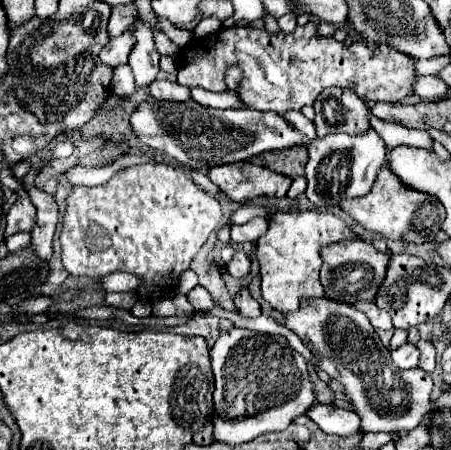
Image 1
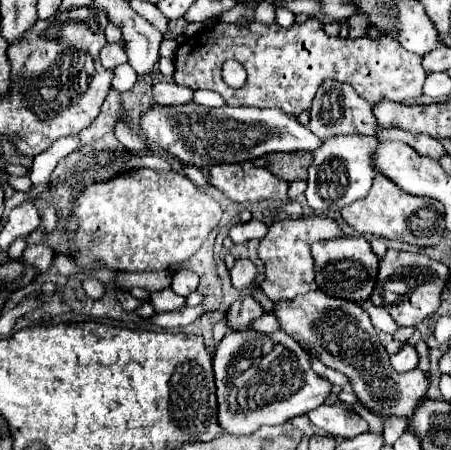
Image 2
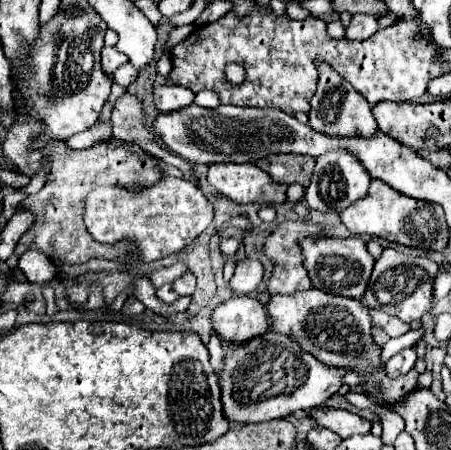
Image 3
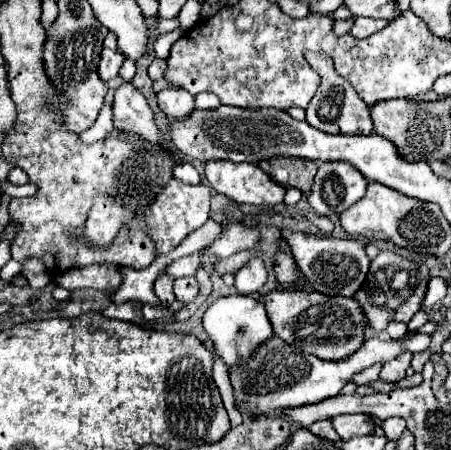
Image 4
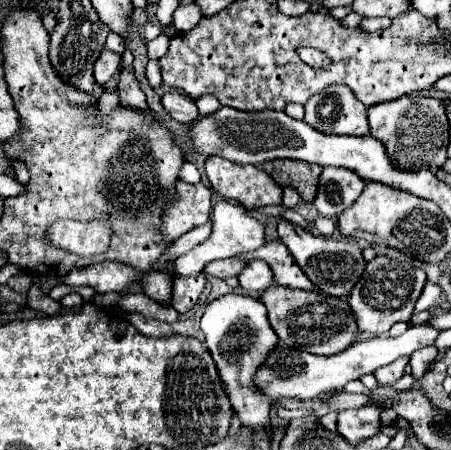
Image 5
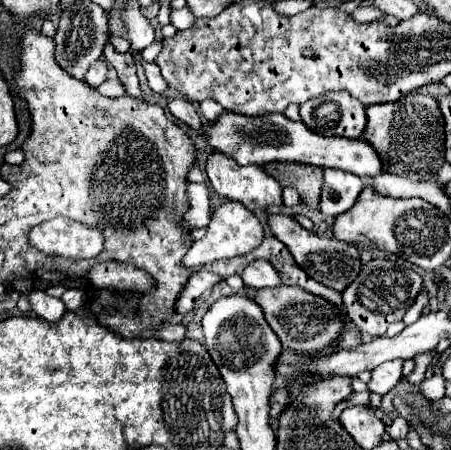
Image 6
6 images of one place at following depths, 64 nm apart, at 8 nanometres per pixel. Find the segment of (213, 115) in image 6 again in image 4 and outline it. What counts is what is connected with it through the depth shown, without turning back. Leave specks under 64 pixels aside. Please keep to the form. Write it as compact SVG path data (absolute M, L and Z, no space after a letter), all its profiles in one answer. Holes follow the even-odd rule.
M202 92L196 96L196 108L202 108L202 110L212 110L212 108L218 108L220 106L220 100L216 94L212 92Z

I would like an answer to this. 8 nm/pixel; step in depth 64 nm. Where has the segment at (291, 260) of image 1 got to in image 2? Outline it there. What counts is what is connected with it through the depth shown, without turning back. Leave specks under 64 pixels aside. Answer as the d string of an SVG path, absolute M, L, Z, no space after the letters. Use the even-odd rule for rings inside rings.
M300 216L300 218L284 218L270 224L268 234L260 240L258 256L264 262L264 280L260 284L262 292L274 302L292 302L296 294L306 294L318 290L314 280L314 258L310 246L316 240L334 240L344 236L340 224L328 216Z

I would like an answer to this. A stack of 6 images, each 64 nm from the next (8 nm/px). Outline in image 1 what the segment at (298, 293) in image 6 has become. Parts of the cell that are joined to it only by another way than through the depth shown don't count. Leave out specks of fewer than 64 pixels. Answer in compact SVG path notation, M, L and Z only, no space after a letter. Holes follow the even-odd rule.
M328 298L310 300L308 304L304 304L304 308L300 308L300 312L286 316L286 326L300 336L300 340L310 348L310 352L314 352L314 356L318 358L320 370L324 370L332 380L336 380L344 386L346 400L354 406L354 412L360 416L362 434L366 434L366 432L410 432L432 410L432 404L430 404L432 378L430 378L430 374L424 372L422 368L410 368L410 370L396 368L396 364L392 364L390 350L380 344L372 324L356 308L342 304L342 302L328 300Z

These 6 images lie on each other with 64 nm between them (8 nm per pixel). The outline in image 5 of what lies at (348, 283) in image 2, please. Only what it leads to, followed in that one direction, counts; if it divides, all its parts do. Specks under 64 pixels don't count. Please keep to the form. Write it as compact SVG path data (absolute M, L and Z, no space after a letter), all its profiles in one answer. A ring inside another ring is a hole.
M286 220L278 222L278 234L280 234L280 240L288 246L298 266L302 268L302 272L322 294L346 296L356 286L356 282L362 278L366 270L366 260L362 256L360 246L354 240L334 240L334 238L316 236L310 230L296 226L292 222L286 222Z

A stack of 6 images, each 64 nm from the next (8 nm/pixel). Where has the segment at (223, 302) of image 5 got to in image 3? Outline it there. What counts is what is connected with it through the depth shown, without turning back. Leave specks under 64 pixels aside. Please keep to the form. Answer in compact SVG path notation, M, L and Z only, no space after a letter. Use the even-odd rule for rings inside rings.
M236 296L220 304L212 314L212 328L228 344L228 340L250 340L268 332L266 308L250 296Z

